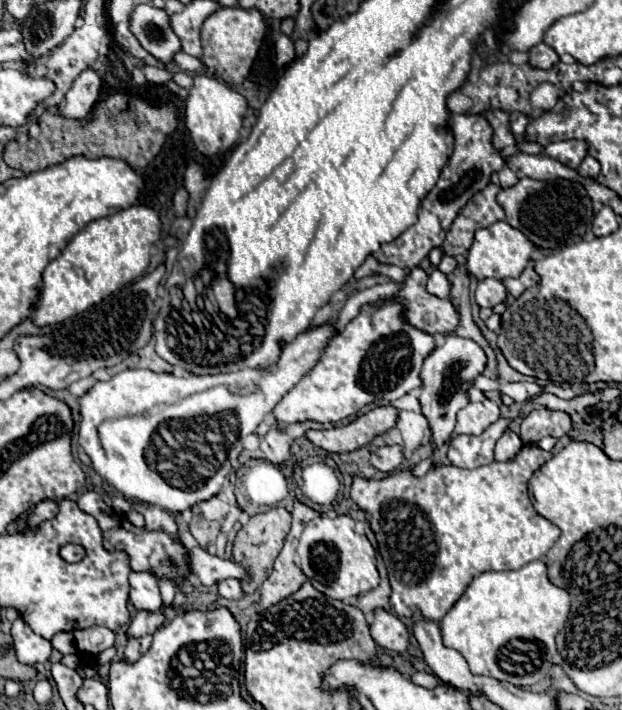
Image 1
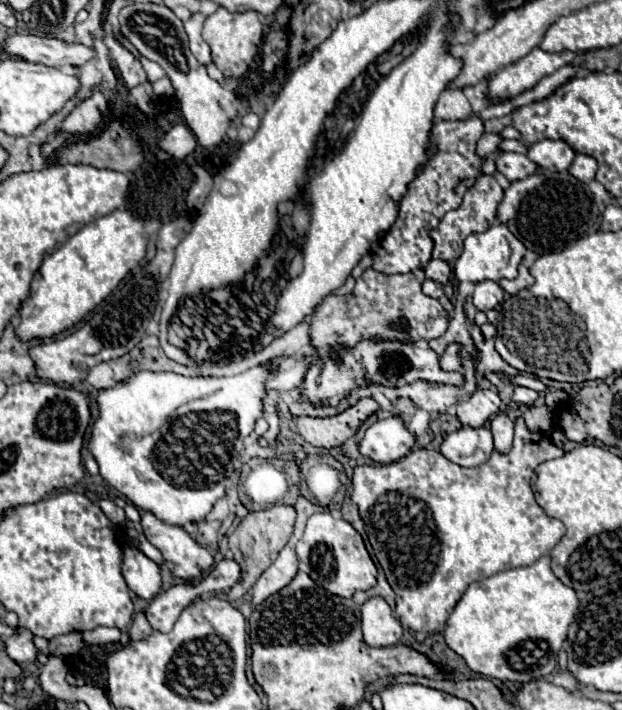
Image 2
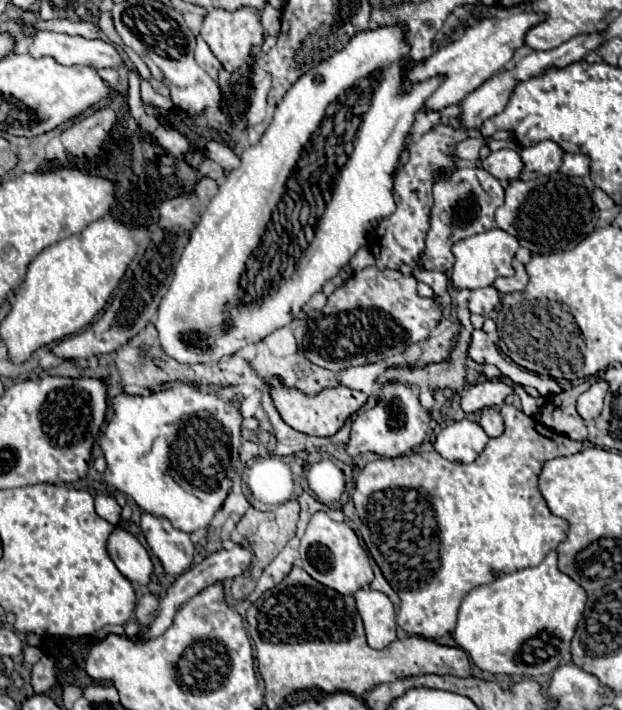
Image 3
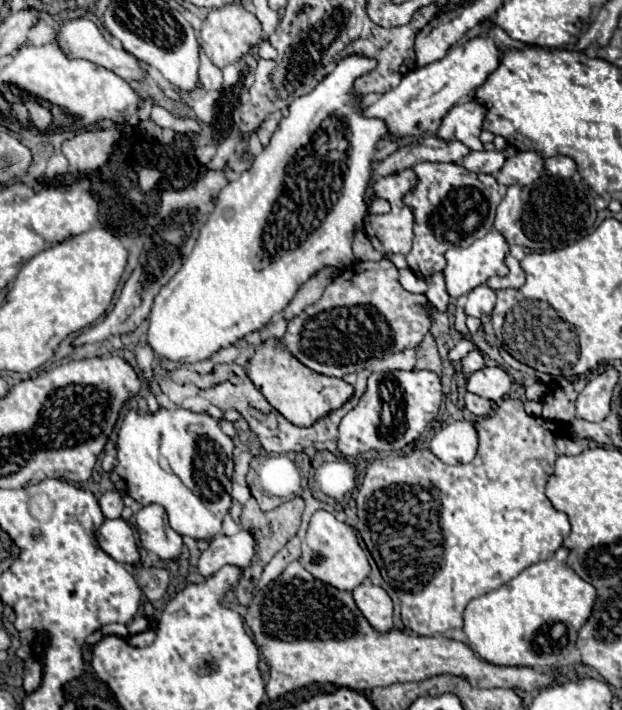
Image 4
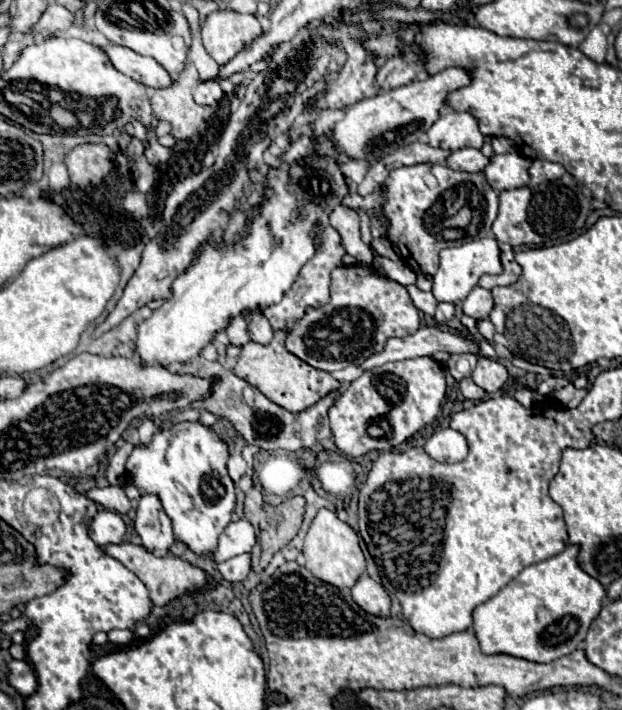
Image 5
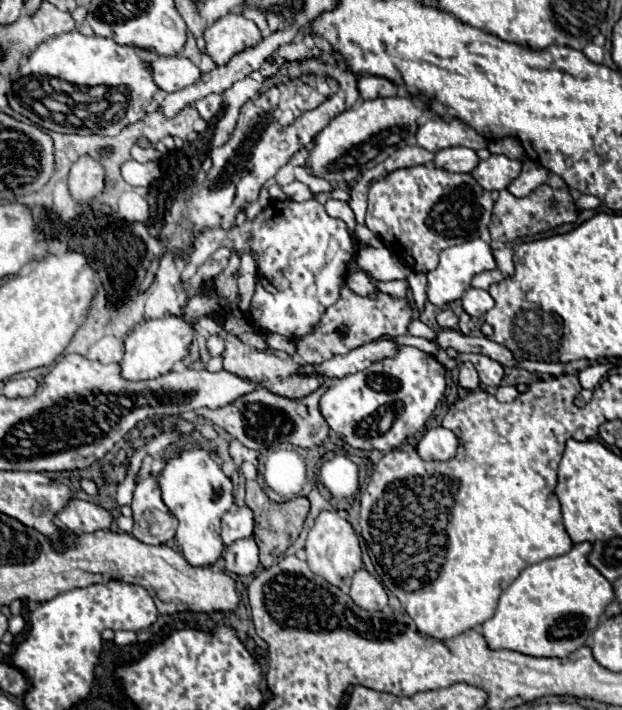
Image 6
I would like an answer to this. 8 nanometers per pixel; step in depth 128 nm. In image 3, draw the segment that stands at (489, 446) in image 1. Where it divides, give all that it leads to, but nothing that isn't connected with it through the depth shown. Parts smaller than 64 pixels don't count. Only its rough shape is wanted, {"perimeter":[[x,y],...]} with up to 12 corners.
{"perimeter":[[468,418],[446,426],[434,448],[450,462],[470,464],[488,434]]}

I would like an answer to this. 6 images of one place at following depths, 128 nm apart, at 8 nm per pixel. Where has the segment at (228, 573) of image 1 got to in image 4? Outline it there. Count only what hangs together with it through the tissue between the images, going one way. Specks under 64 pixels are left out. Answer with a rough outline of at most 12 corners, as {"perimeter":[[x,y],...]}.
{"perimeter":[[162,506],[136,514],[140,542],[162,560],[182,554],[182,536]]}

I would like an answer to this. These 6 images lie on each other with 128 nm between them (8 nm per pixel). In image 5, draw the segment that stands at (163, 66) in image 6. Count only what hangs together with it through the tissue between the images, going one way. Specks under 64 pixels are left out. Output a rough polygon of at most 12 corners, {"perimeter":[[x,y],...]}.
{"perimeter":[[106,44],[118,72],[144,86],[164,88],[170,74],[152,58]]}

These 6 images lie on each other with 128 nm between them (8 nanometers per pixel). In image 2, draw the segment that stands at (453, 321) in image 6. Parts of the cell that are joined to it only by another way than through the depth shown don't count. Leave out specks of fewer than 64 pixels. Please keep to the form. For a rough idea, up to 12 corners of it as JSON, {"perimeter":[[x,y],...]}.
{"perimeter":[[430,260],[426,278],[446,284],[452,276],[448,262]]}

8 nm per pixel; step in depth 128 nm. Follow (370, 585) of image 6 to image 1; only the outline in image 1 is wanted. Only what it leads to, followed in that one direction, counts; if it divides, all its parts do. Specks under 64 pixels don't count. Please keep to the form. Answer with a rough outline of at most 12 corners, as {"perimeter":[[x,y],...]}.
{"perimeter":[[386,610],[374,612],[370,634],[378,646],[406,652],[408,628]]}

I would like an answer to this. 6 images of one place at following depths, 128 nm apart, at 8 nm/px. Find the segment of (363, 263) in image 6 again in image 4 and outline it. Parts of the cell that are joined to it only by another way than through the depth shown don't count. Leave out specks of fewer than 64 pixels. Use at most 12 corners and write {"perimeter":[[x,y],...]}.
{"perimeter":[[400,270],[400,284],[414,294],[426,292],[426,280]]}

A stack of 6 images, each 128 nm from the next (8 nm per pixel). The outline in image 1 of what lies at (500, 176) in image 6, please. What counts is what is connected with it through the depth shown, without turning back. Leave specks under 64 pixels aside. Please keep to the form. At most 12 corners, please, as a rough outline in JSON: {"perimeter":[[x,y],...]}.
{"perimeter":[[584,140],[552,142],[544,154],[578,168],[588,154]]}

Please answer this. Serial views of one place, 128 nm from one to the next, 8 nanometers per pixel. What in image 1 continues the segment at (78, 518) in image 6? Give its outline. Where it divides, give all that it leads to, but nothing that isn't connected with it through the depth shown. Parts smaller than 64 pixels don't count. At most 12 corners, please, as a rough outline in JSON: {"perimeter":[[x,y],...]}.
{"perimeter":[[130,572],[130,600],[138,610],[162,608],[158,578]]}

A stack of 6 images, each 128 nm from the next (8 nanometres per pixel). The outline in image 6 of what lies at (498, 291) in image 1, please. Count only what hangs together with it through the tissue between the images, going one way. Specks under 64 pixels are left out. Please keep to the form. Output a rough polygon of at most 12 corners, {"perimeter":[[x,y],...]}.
{"perimeter":[[470,288],[462,304],[472,318],[494,306],[486,290]]}

